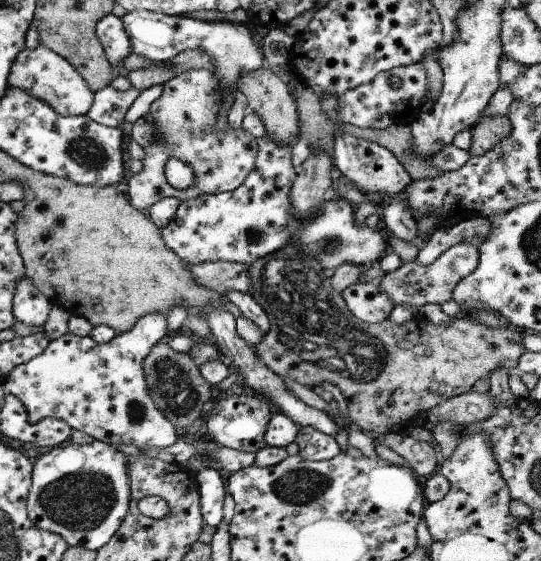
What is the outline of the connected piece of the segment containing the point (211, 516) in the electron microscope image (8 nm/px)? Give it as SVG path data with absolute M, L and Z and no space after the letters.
M201 468L196 475L200 493L200 510L204 523L217 527L224 516L223 506L225 496L224 479L220 471L213 468Z

